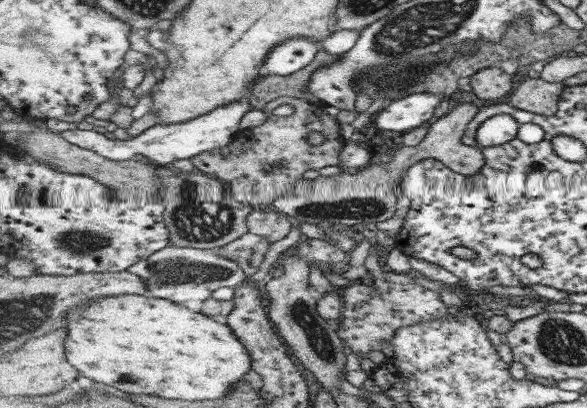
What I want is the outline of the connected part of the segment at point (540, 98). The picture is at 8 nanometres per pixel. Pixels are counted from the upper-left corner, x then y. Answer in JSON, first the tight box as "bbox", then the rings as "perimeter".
{"bbox":[510,78,563,116],"perimeter":[[[539,78],[527,79],[514,90],[510,104],[521,110],[553,116],[558,111],[563,82],[551,83]]]}

